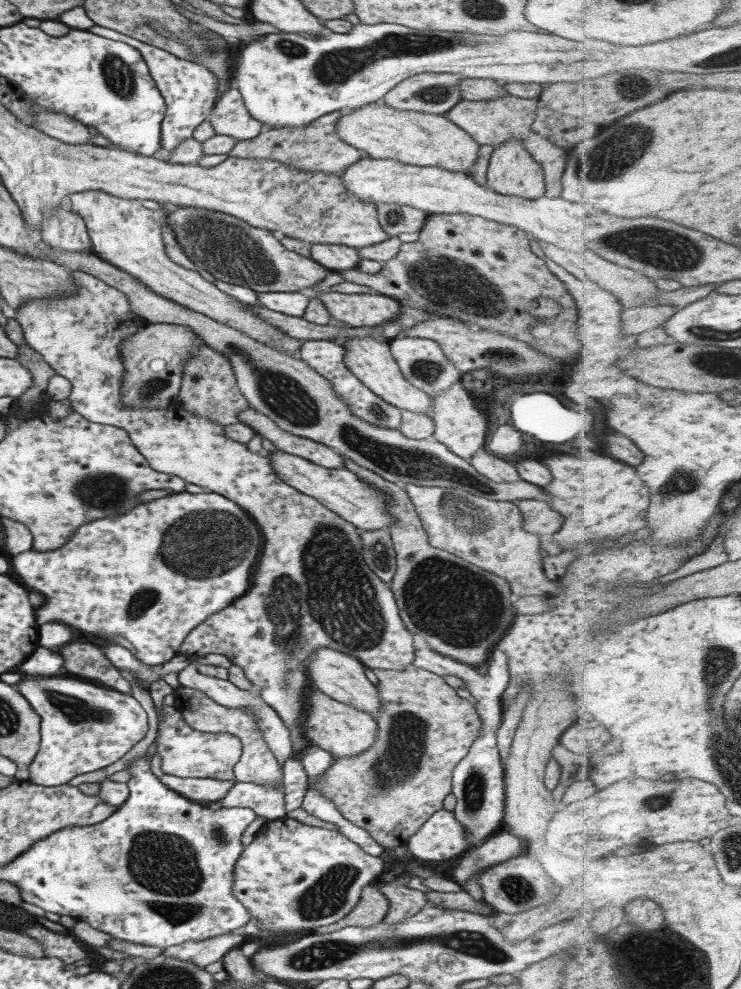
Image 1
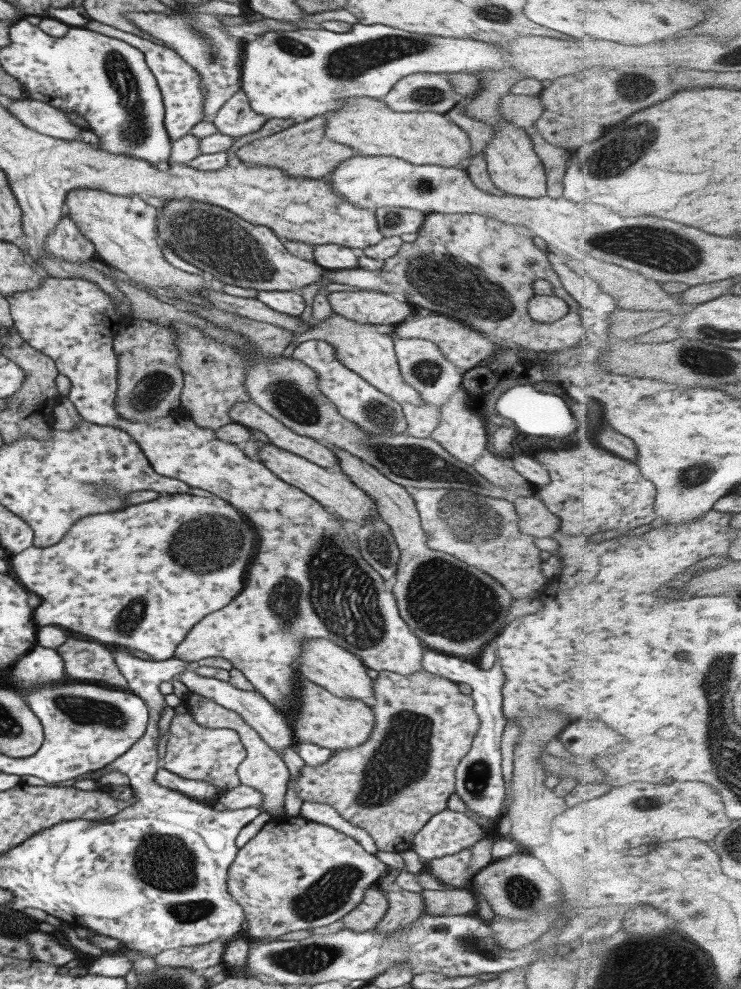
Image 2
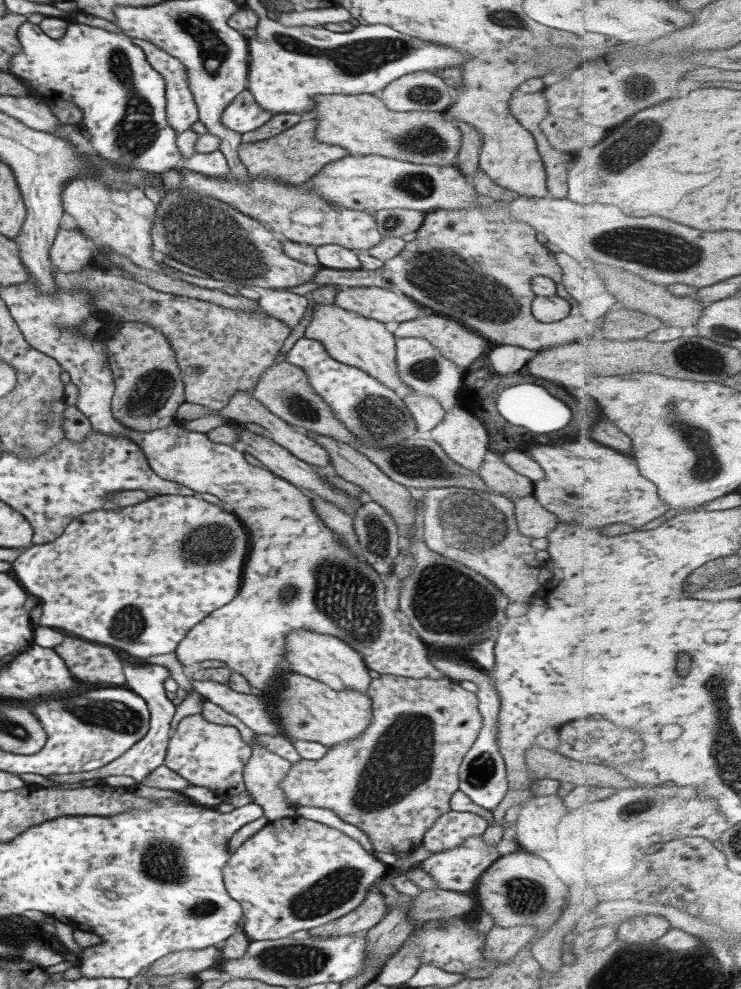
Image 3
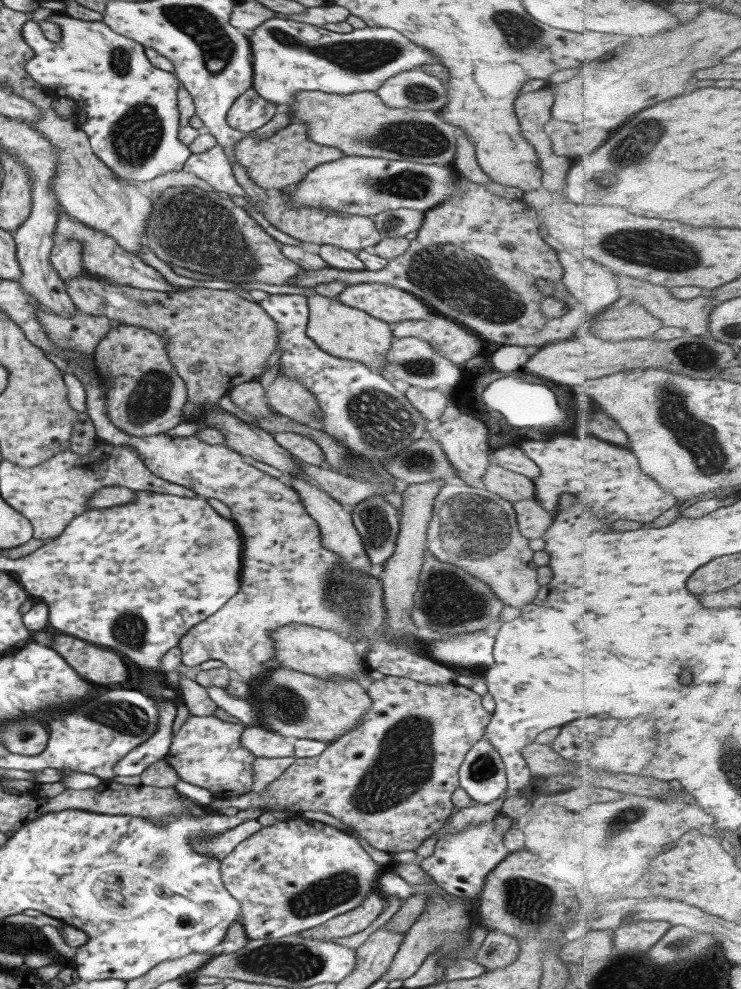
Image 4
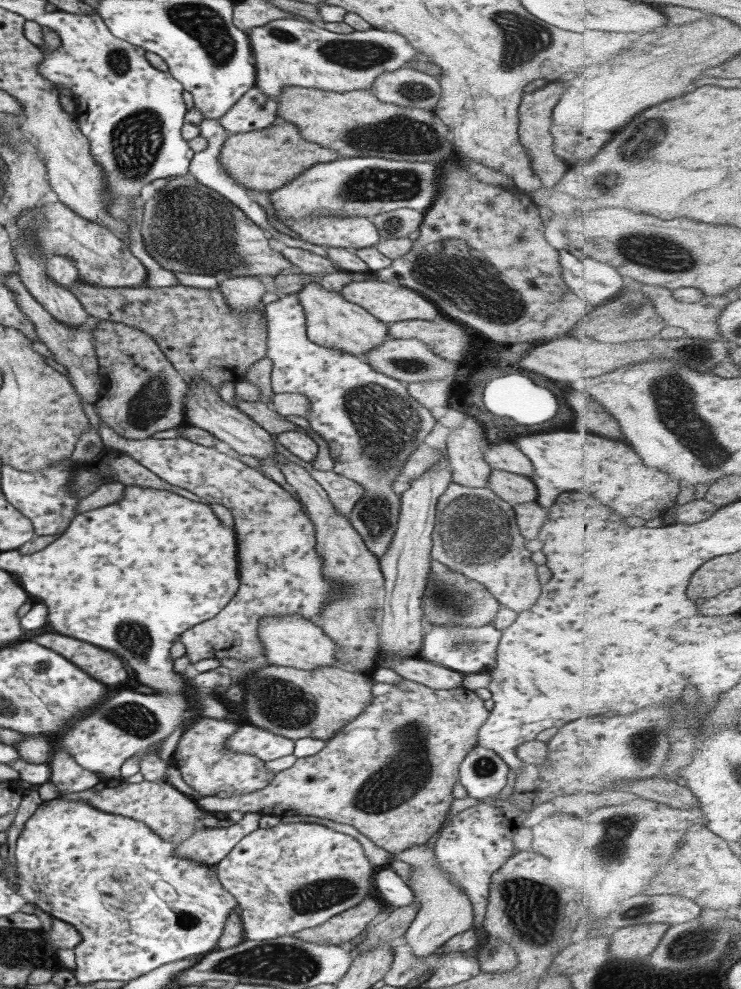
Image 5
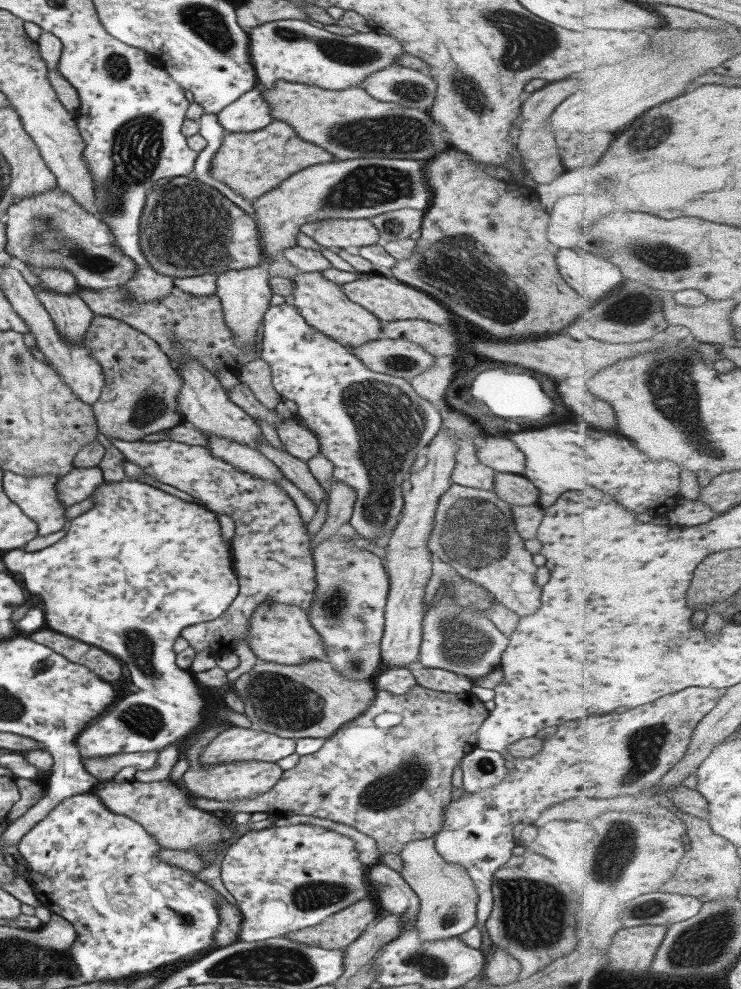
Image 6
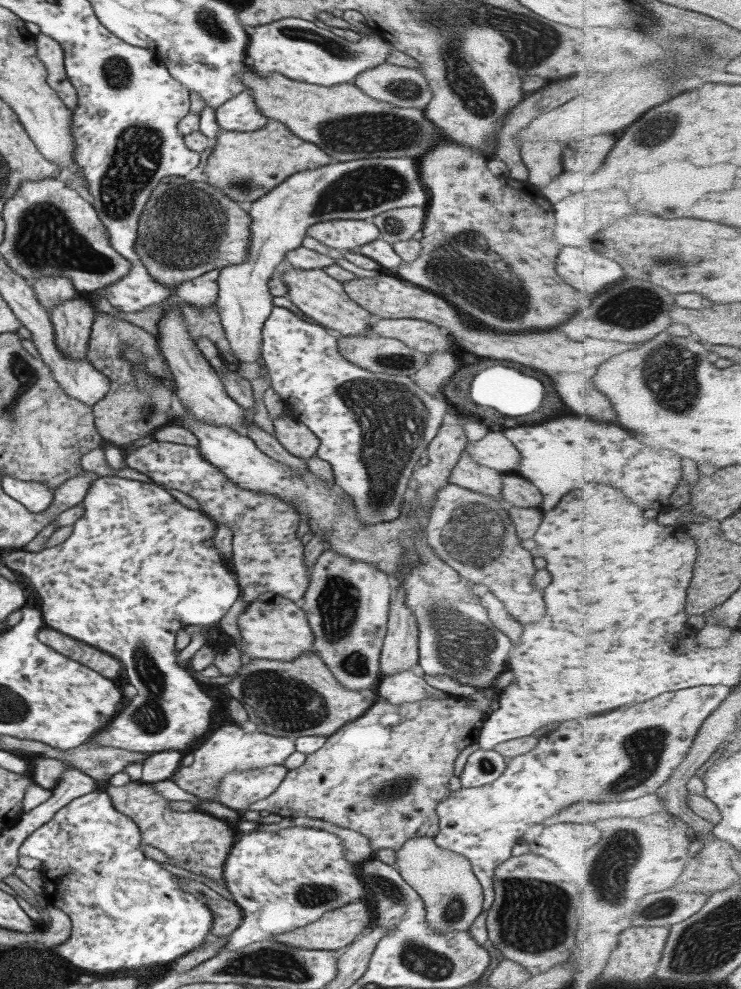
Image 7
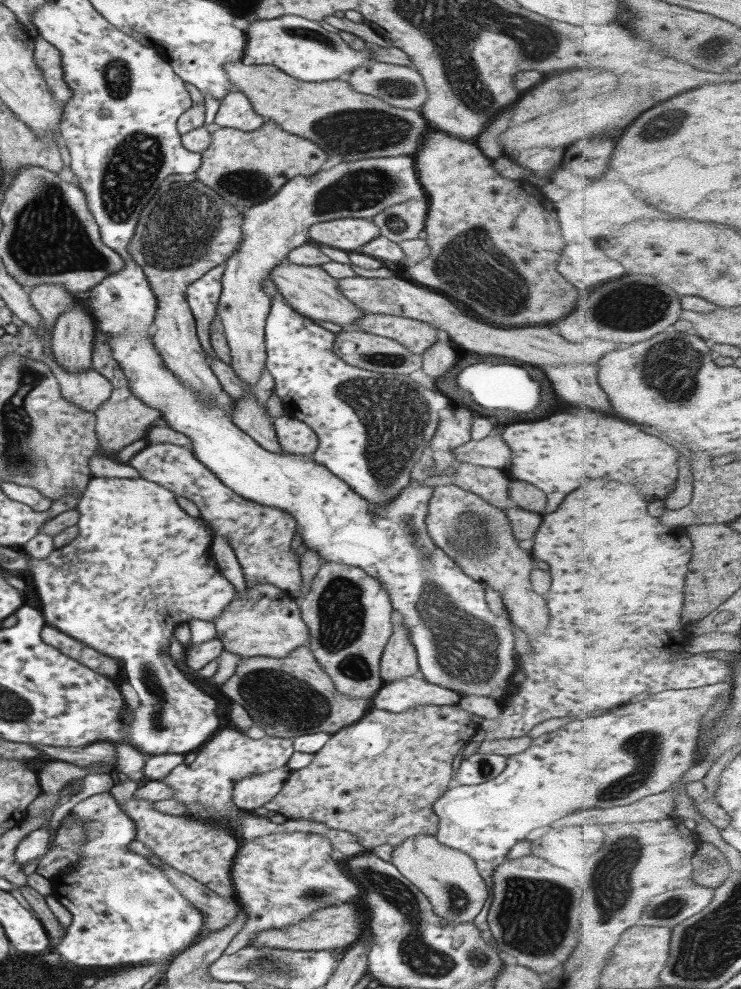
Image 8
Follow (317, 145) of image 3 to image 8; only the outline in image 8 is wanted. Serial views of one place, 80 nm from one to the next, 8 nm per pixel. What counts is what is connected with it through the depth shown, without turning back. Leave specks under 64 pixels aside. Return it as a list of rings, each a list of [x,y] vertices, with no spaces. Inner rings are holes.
[[[264,120],[259,128],[249,132],[218,127],[210,134],[209,146],[200,152],[196,180],[243,212],[274,196],[291,178],[311,176],[326,160],[326,152],[314,142],[281,130],[273,121]]]

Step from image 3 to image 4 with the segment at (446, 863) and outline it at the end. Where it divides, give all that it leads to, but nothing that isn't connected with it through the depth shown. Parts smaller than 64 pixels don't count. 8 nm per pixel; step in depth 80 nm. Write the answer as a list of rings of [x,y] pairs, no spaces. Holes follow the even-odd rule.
[[[493,819],[478,825],[467,825],[462,831],[439,837],[434,845],[433,854],[420,860],[417,865],[452,896],[460,899],[478,898],[482,893],[487,874],[509,854],[505,850],[503,839],[504,834],[493,829]]]

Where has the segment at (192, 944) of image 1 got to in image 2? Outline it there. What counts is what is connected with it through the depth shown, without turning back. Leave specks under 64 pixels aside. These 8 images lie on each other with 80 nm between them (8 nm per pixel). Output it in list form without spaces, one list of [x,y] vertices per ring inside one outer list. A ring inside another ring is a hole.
[[[213,940],[199,946],[163,950],[154,956],[158,966],[179,966],[201,972],[209,966],[221,963],[225,940]]]

